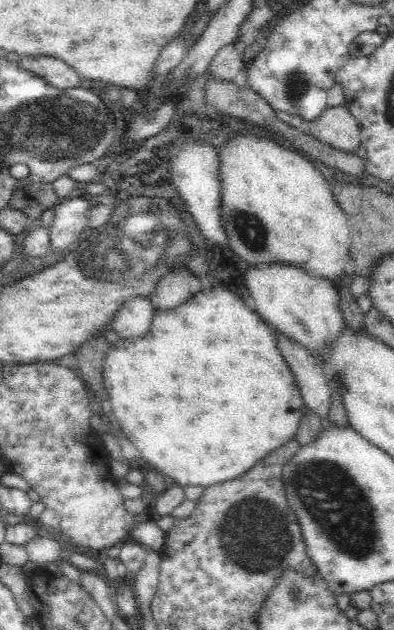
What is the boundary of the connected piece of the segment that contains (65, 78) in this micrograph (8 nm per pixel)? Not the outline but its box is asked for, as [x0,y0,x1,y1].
[18,56,84,90]

